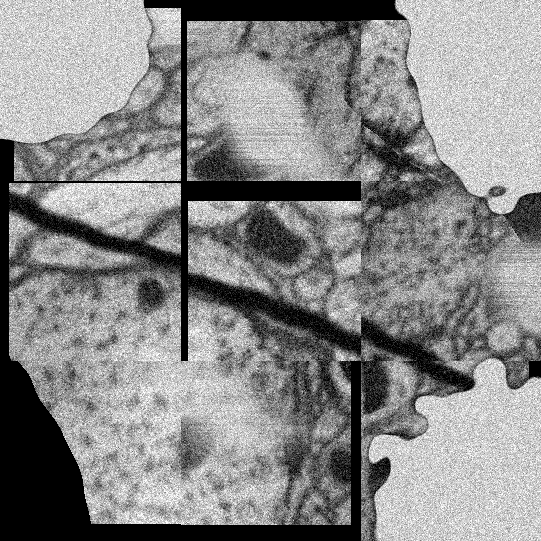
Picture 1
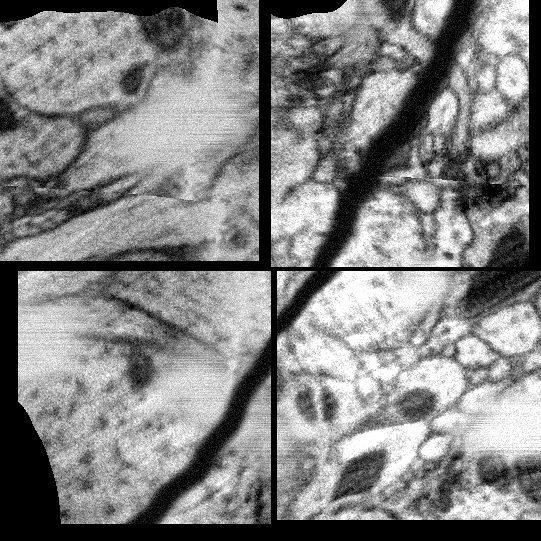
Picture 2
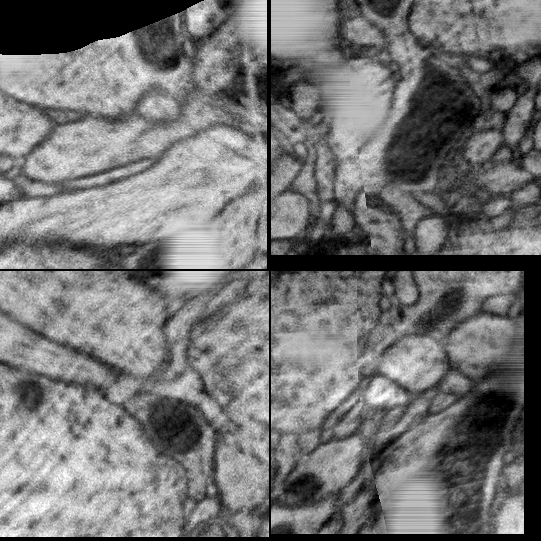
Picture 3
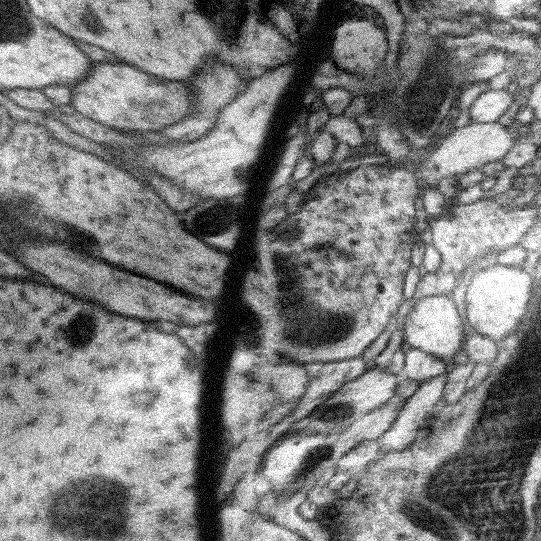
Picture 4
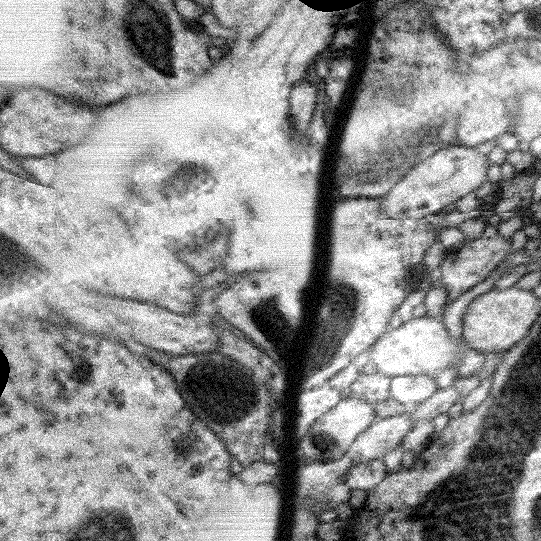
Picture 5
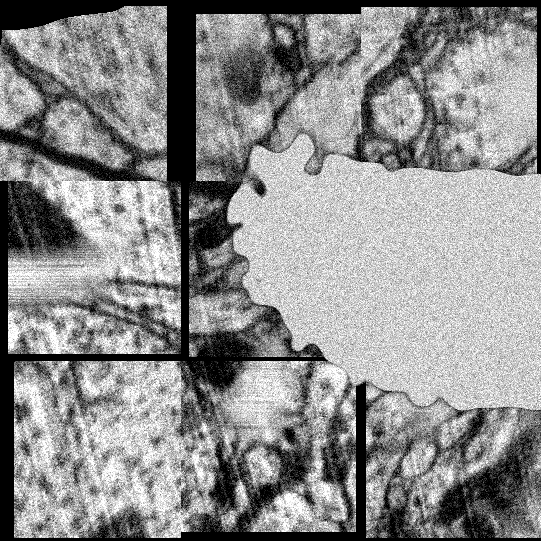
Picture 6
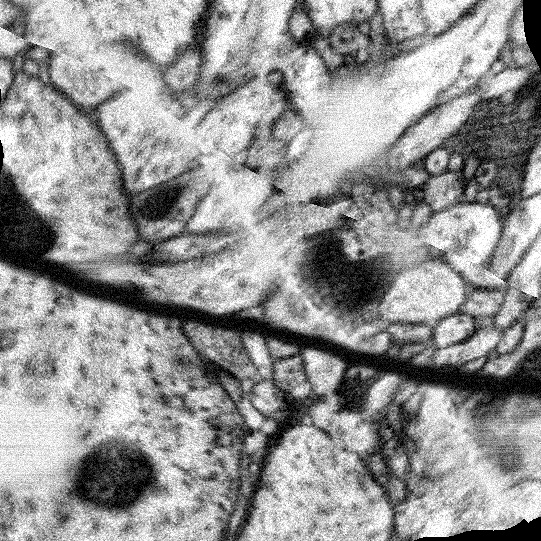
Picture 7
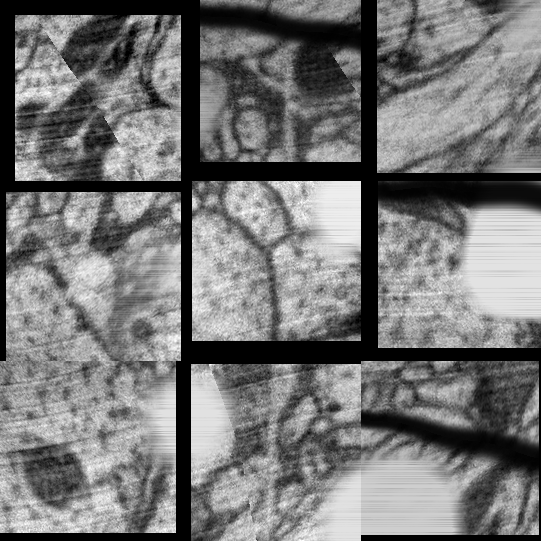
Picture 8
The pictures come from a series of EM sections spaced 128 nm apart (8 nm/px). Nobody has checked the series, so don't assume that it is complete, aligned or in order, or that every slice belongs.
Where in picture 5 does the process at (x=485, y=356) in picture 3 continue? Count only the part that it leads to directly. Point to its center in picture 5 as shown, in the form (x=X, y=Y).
(x=498, y=321)

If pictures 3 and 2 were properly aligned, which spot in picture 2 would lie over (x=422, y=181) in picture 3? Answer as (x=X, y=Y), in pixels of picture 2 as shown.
(x=401, y=155)

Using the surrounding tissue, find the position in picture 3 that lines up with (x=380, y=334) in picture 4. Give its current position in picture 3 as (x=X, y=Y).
(x=334, y=405)

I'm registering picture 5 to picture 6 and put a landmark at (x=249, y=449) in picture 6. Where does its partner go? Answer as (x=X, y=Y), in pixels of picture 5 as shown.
(x=251, y=479)

